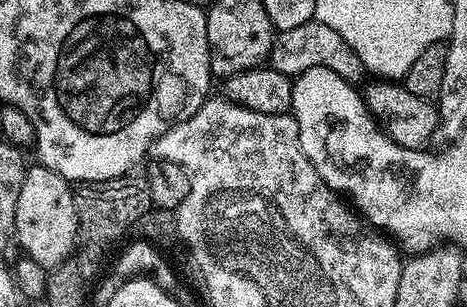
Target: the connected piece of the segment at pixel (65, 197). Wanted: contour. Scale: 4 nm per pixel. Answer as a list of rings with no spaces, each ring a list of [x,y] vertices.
[[[43,165],[28,167],[26,177],[22,181],[22,190],[18,193],[18,213],[16,214],[16,236],[20,242],[20,251],[38,265],[49,269],[55,269],[67,261],[78,247],[80,234],[80,218],[76,212],[76,196],[67,179],[58,173],[54,173]]]

